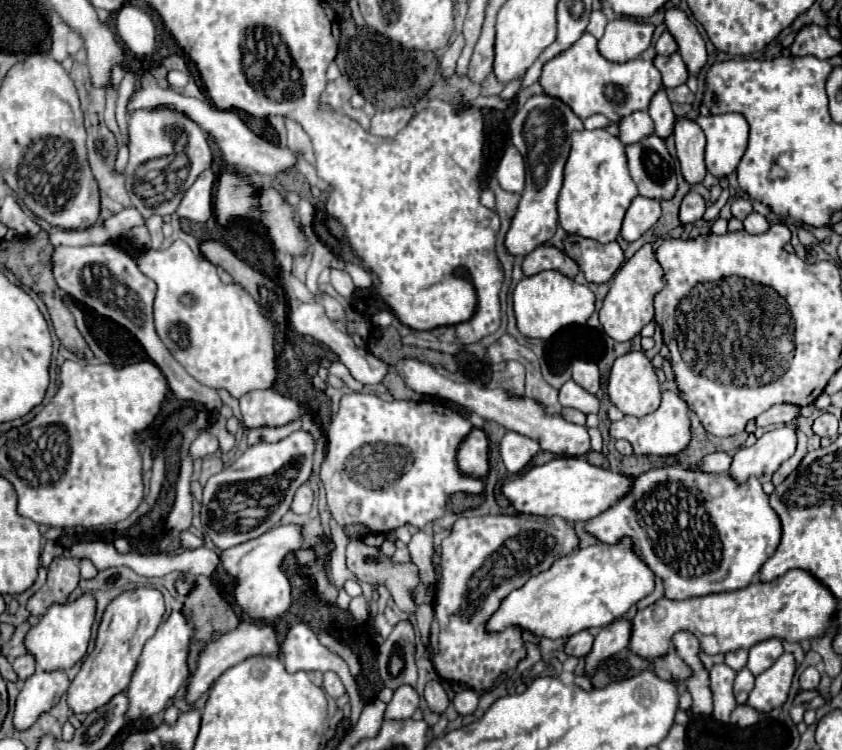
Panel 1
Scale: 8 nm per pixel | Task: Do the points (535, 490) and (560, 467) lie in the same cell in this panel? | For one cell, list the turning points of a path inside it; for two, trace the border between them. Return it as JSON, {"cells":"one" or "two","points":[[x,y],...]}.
{"cells":"one","points":[[545,474]]}

